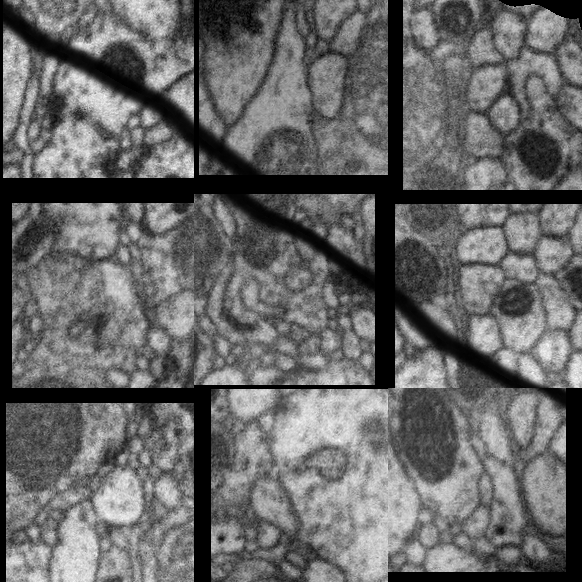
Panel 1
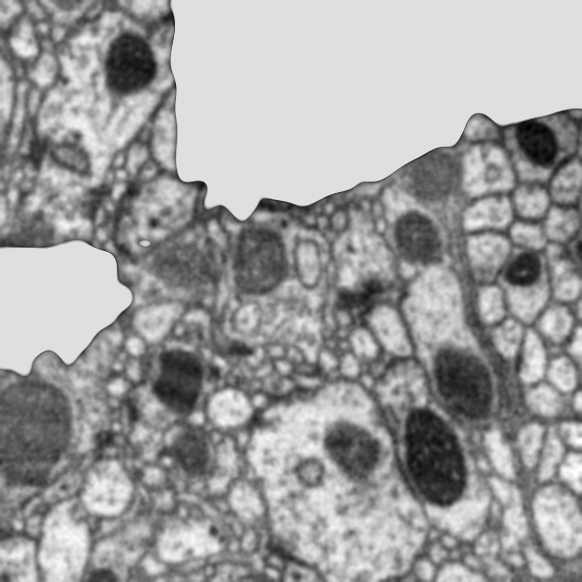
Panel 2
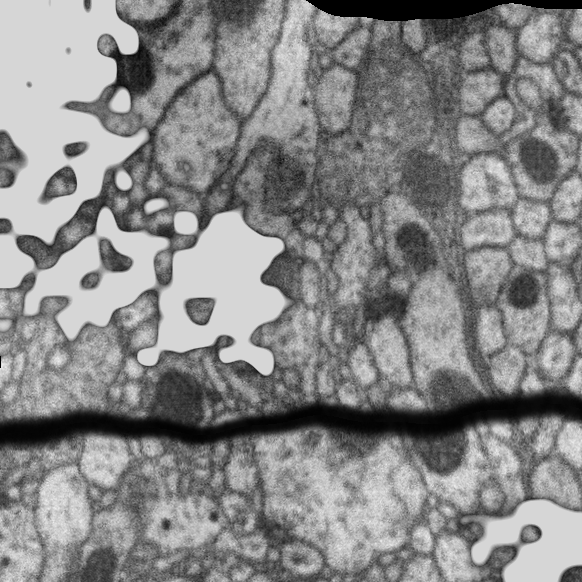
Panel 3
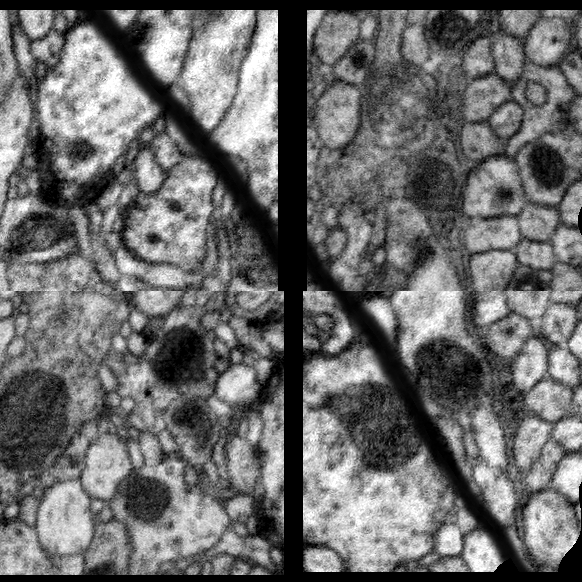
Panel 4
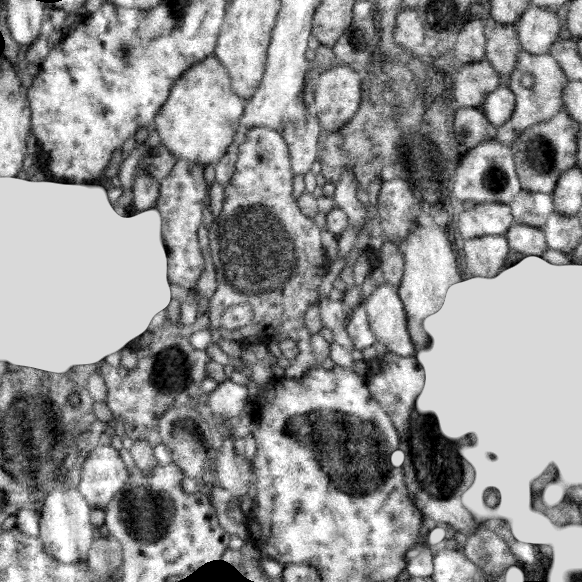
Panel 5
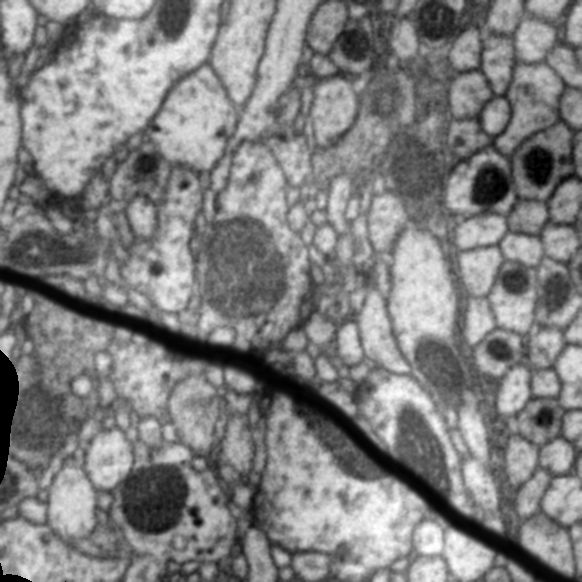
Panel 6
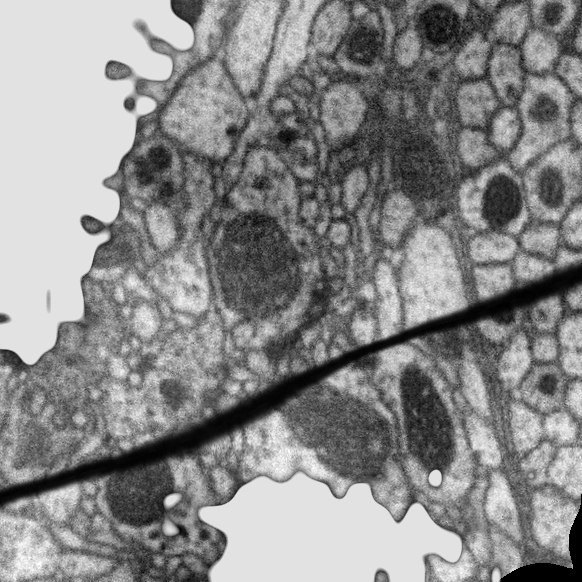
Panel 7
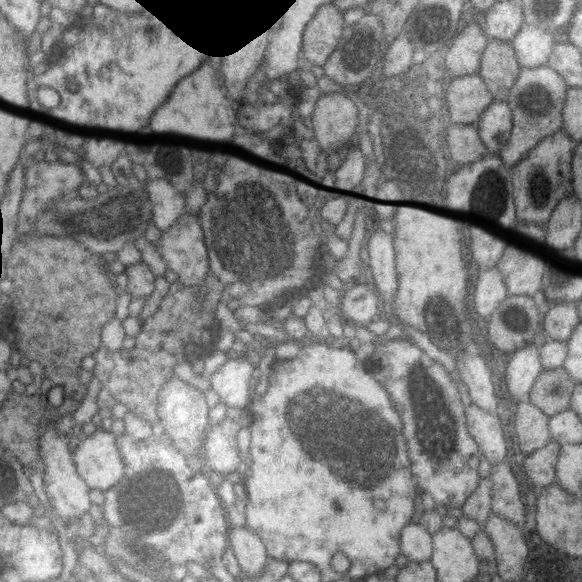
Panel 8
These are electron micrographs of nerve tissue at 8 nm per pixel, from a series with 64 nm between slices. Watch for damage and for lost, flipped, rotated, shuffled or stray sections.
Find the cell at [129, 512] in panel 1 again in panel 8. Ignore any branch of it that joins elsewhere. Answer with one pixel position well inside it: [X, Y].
[98, 459]

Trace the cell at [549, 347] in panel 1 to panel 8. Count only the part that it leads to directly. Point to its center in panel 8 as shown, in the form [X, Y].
[561, 321]

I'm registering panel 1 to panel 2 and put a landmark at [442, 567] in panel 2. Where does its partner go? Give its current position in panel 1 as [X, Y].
[431, 547]

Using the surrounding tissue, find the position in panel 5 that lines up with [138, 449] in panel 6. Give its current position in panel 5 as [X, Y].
[129, 465]

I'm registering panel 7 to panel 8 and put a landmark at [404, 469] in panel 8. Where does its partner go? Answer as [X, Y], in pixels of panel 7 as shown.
[397, 461]

